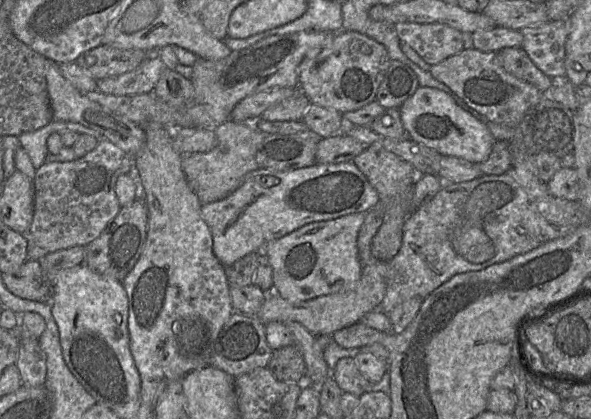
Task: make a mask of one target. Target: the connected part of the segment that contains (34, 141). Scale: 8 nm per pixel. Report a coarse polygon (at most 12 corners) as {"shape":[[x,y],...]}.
{"shape":[[54,120],[38,130],[19,135],[36,170],[49,154],[48,137],[65,130],[87,134],[97,131],[82,124]]}

